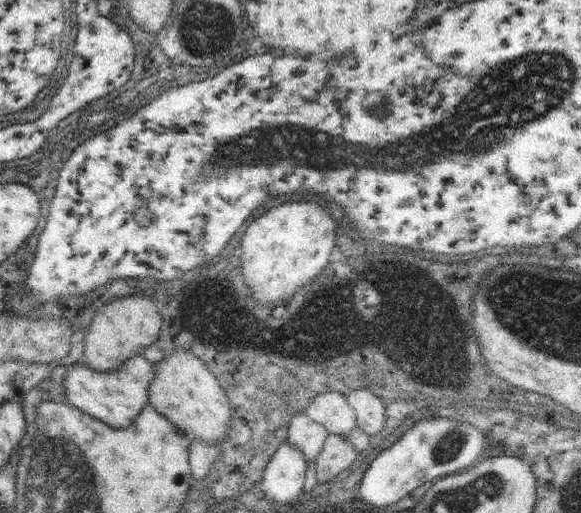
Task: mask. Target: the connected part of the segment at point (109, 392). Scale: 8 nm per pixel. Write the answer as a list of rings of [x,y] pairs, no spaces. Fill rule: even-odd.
[[[142,352],[128,358],[116,372],[102,374],[94,372],[92,368],[76,368],[68,366],[66,378],[64,378],[64,390],[66,390],[66,402],[74,408],[80,408],[82,412],[90,414],[92,418],[104,422],[110,428],[126,430],[136,416],[142,412],[142,408],[148,404],[148,388],[156,376],[156,370],[152,368],[152,362],[148,362]]]

